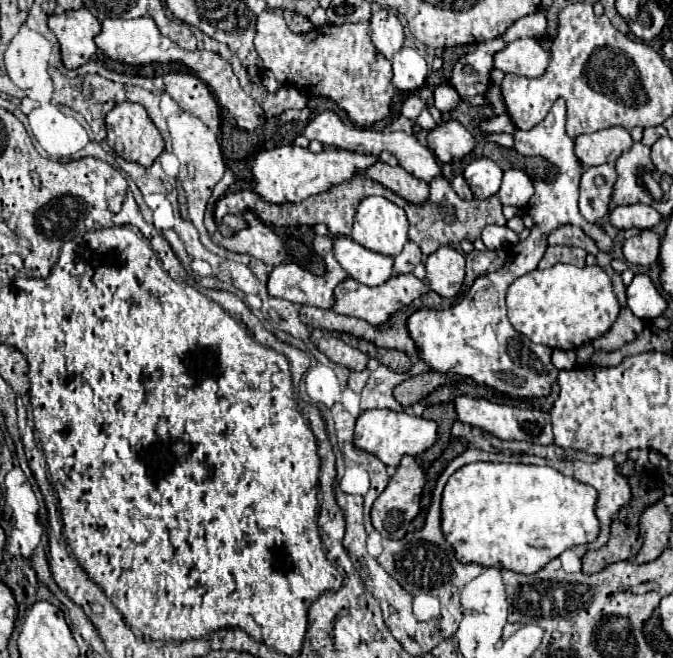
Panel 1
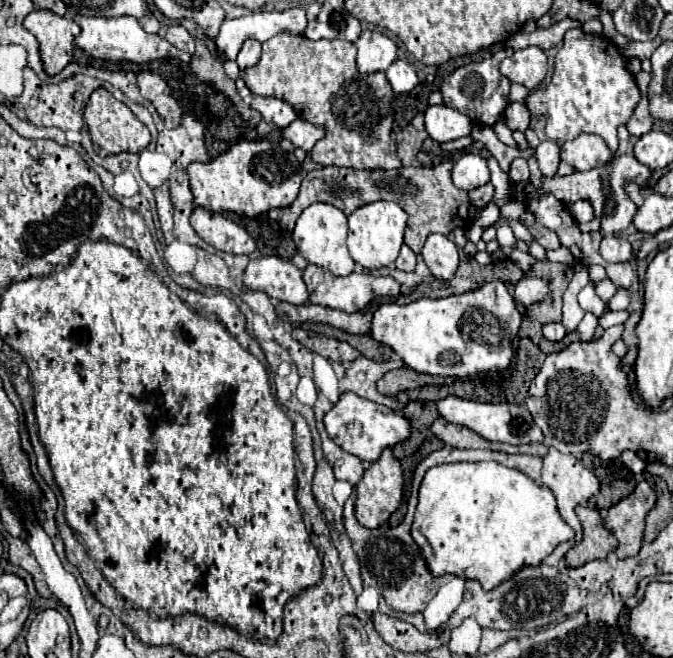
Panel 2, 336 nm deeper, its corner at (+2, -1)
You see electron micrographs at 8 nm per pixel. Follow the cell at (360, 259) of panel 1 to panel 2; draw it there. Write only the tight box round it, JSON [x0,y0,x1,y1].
[292,203,356,277]

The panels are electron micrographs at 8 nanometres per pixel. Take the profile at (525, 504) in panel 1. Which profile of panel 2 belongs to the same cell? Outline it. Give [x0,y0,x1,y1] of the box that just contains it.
[412,461,574,591]

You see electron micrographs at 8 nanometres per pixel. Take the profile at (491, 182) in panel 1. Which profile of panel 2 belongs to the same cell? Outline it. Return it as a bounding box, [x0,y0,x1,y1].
[452,153,490,191]

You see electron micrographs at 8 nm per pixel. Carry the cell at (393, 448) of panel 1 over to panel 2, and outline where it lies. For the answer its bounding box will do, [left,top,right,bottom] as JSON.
[324,393,410,463]

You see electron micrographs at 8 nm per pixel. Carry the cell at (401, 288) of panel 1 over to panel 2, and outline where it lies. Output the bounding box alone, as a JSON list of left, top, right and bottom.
[304,265,400,311]

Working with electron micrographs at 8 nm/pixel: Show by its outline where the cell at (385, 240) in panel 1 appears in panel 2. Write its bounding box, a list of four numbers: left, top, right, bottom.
[348,201,406,269]

